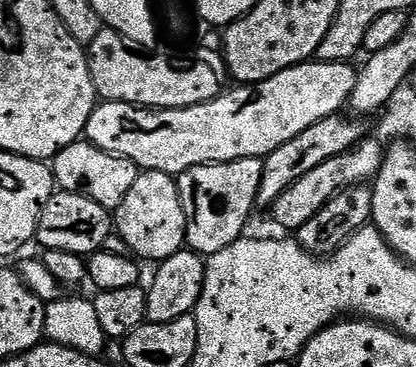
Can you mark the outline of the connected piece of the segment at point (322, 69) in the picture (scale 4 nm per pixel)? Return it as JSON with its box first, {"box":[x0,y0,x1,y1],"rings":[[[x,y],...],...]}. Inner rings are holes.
{"box":[85,62,358,177],"rings":[[[349,62],[298,63],[259,83],[235,86],[235,91],[227,90],[210,103],[176,111],[102,101],[88,117],[85,138],[108,153],[132,161],[142,171],[159,171],[175,177],[209,163],[262,159],[272,149],[280,149],[284,141],[300,137],[308,125],[339,114],[349,104],[358,73],[346,63]]]}

